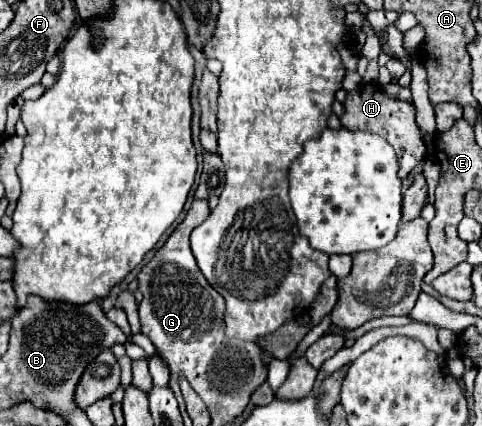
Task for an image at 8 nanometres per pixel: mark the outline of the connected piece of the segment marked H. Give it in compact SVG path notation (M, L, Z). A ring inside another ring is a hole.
M360 83L364 87L356 87L348 91L344 101L344 115L340 117L342 125L348 129L368 129L376 131L378 135L384 135L388 143L394 147L398 161L400 161L400 179L409 173L427 155L427 148L422 141L422 133L414 121L414 105L402 99L390 97L382 87L374 87L372 83Z

